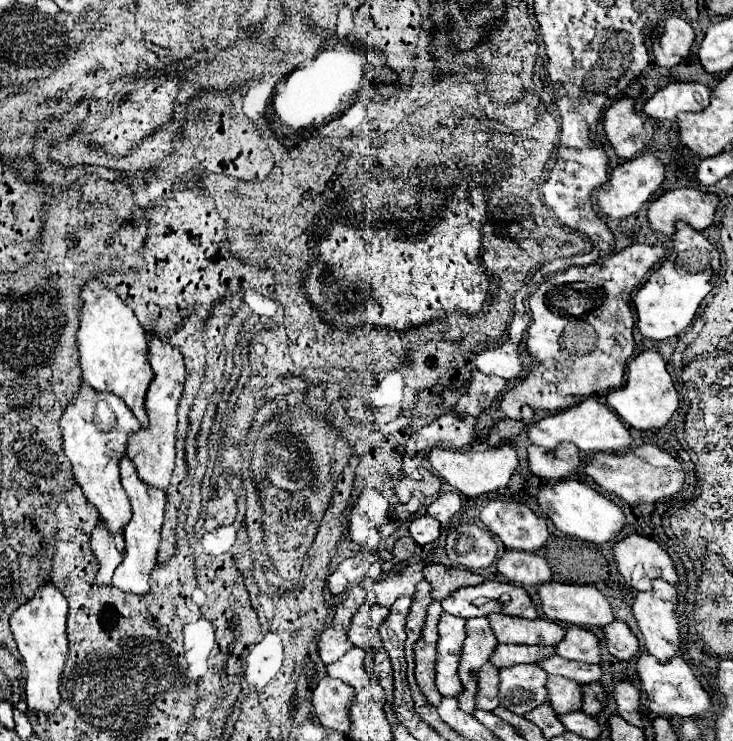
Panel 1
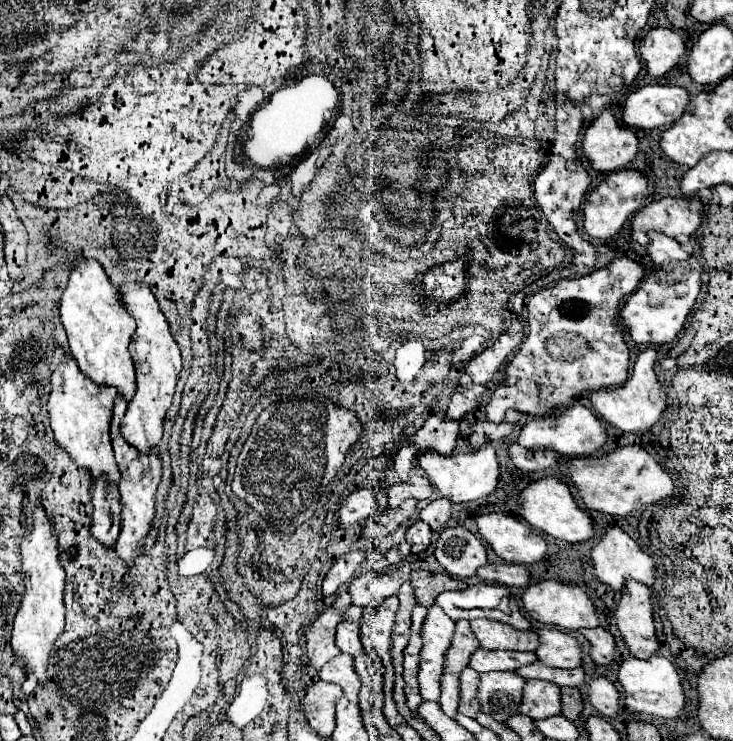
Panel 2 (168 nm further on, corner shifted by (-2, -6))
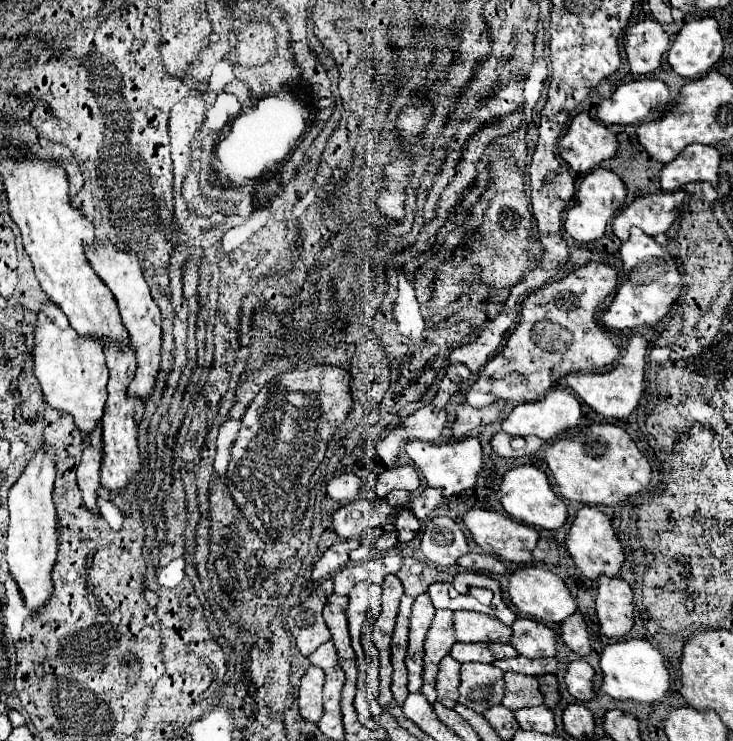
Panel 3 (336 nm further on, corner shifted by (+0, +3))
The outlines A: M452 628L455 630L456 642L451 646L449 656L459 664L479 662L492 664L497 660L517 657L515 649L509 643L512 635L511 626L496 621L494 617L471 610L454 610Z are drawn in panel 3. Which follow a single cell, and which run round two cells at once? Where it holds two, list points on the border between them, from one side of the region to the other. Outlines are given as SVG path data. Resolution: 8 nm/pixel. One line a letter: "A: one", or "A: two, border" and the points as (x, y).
A: two, border (456, 642), (489, 641), (508, 643)

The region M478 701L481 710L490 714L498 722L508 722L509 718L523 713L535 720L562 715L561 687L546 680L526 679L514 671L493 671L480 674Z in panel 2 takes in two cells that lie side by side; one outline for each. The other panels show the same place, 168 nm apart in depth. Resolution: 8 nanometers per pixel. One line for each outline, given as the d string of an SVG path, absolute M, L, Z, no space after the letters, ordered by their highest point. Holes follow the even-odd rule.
M493 671L480 674L480 679L478 701L484 713L501 723L521 713L526 678L514 671Z
M527 679L521 713L535 720L562 715L561 687L546 680Z

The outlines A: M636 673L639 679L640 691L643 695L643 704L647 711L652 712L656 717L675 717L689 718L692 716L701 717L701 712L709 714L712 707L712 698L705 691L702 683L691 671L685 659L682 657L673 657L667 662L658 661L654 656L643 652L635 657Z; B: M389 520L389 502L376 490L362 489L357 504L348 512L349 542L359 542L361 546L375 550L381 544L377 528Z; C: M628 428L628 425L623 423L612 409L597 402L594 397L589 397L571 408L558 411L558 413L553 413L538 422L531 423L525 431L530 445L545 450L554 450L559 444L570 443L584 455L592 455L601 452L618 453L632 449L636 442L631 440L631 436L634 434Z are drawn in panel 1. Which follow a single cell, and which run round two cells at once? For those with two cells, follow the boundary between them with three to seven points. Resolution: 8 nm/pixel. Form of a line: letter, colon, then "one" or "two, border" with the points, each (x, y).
A: one
B: one
C: one

